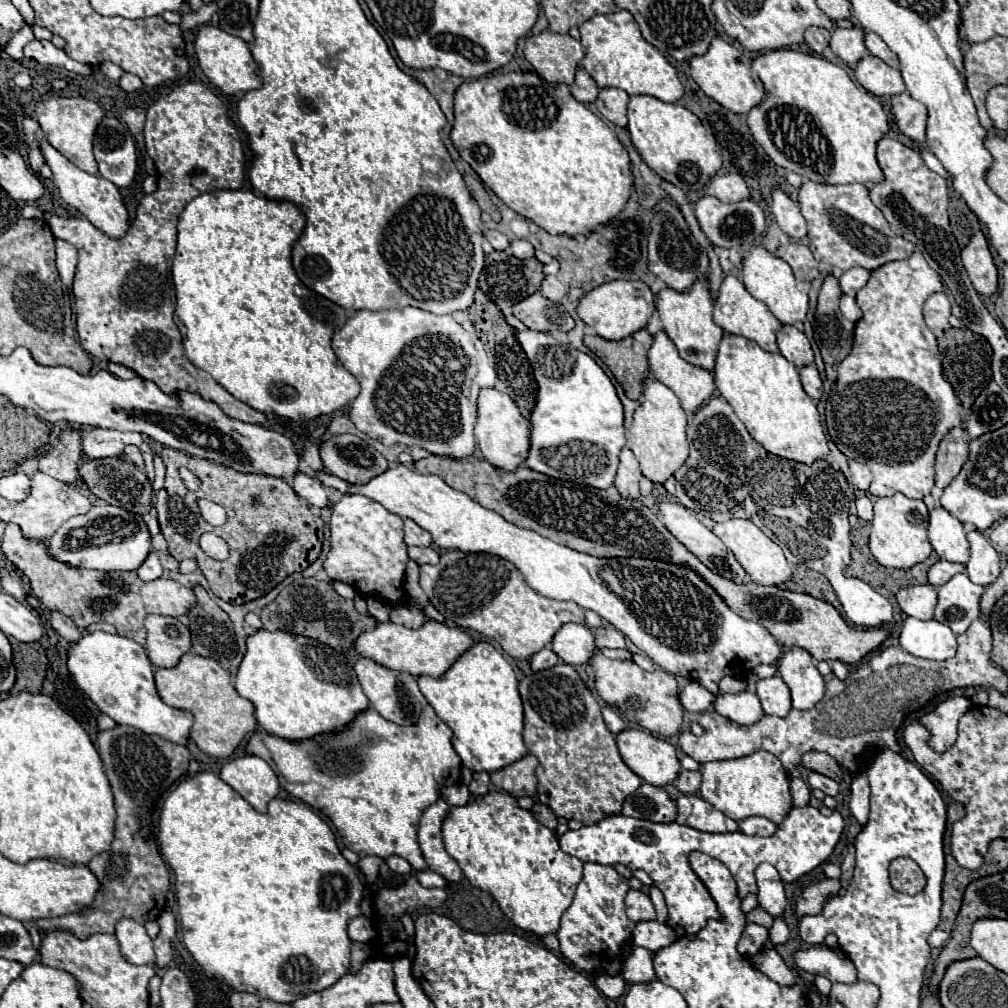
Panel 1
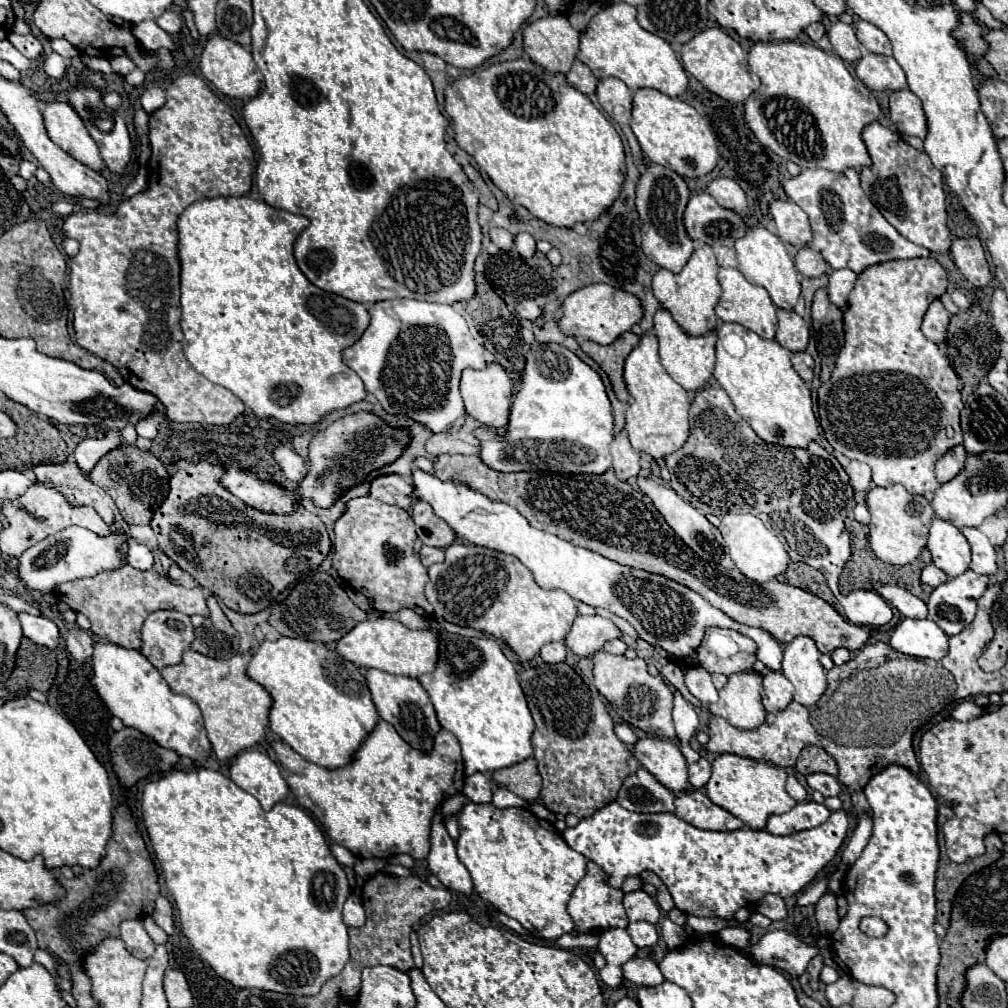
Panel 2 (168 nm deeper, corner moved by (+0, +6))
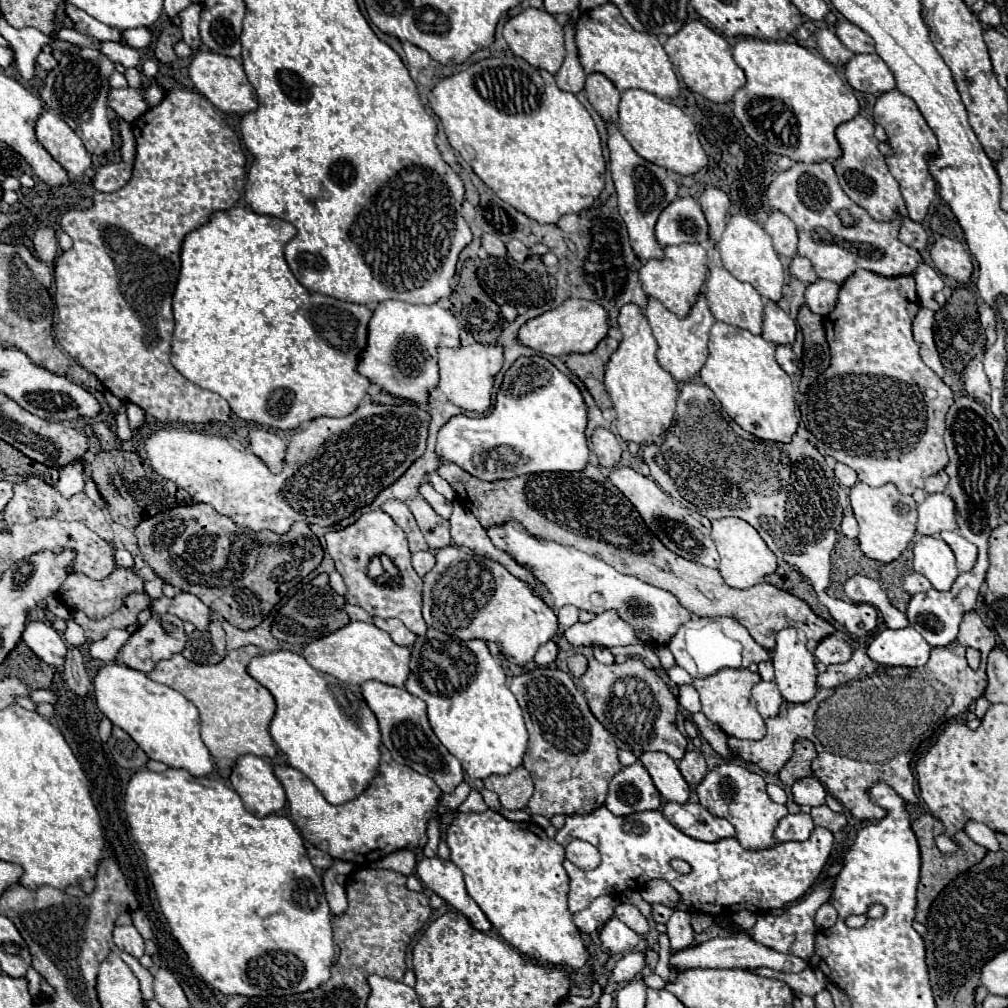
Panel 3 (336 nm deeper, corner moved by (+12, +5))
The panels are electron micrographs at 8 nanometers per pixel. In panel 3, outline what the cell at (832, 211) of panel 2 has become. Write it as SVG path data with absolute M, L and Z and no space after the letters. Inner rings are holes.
M829 161L823 163L795 163L791 169L779 173L767 187L769 205L793 219L799 233L799 255L813 263L821 279L843 283L857 269L867 269L885 277L905 275L921 265L919 251L903 245L897 239L897 223L879 223L865 209L853 203L839 185L839 179ZM847 209L855 217L853 225L839 221L839 211Z

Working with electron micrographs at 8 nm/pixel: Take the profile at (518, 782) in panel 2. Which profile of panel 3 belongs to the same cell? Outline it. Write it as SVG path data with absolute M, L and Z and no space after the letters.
M517 767L507 775L491 775L483 783L485 787L489 783L505 809L523 809L533 795L533 779L525 767Z

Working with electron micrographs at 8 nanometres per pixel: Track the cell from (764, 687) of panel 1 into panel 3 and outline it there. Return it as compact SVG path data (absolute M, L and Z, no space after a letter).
M759 681L753 687L753 701L763 719L775 717L779 713L779 707L783 703L783 697L773 681Z

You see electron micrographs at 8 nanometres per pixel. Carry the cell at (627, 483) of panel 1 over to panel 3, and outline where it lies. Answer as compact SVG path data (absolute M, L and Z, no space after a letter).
M595 429L593 437L591 437L591 443L593 443L593 453L597 455L601 467L611 469L611 467L619 465L619 461L621 461L621 445L619 445L617 437L611 431Z

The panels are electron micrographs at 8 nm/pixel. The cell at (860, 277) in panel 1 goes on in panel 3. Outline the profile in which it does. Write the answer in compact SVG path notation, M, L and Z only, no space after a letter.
M817 279L815 283L811 283L805 291L805 299L807 299L809 309L817 315L823 315L823 317L829 315L835 309L839 287L841 287L839 283L823 281L823 279Z

